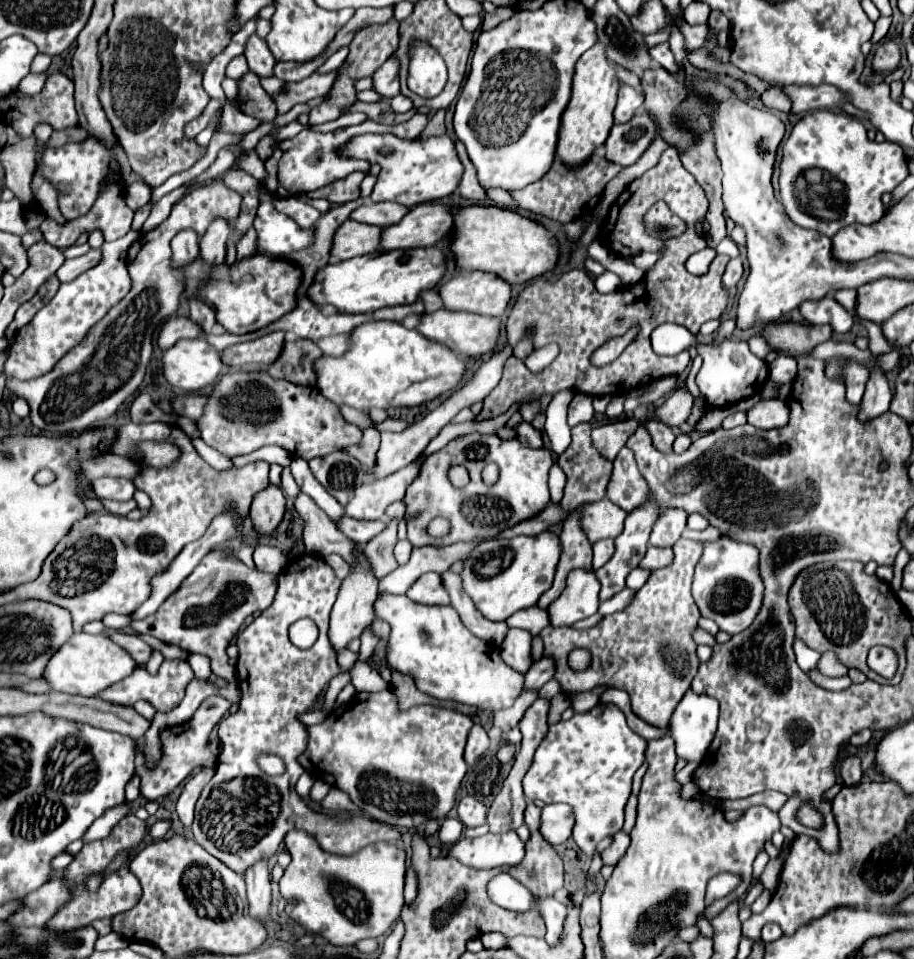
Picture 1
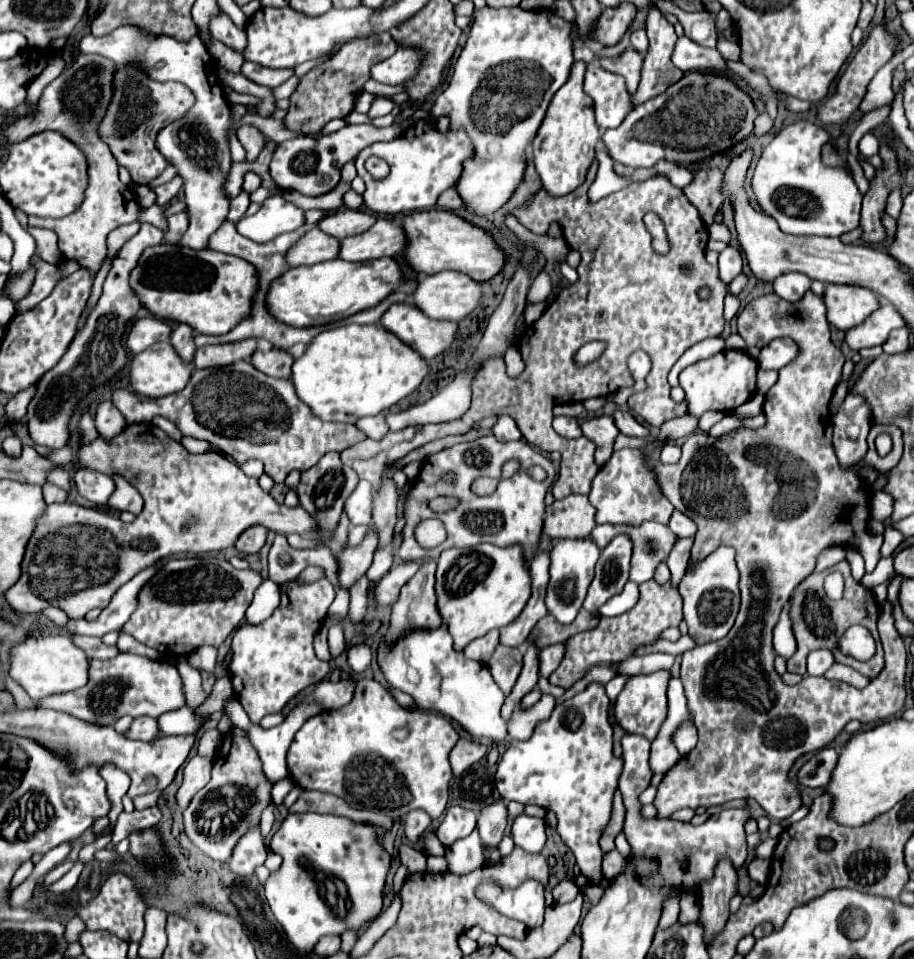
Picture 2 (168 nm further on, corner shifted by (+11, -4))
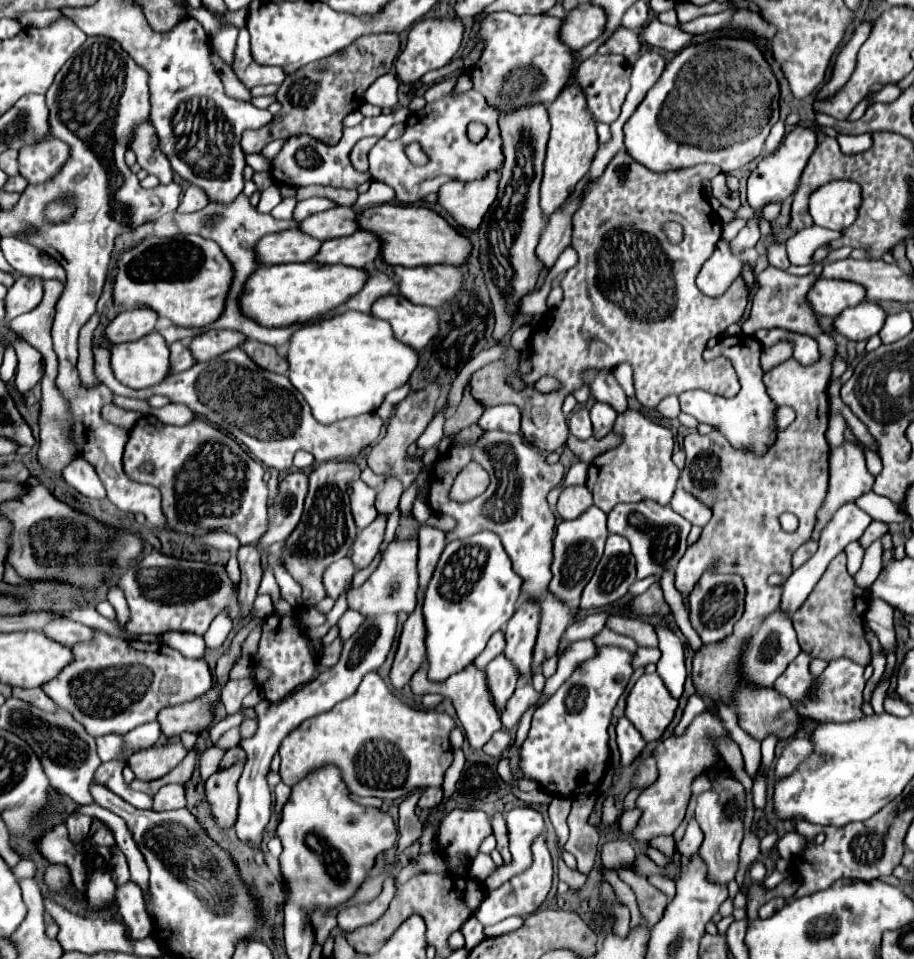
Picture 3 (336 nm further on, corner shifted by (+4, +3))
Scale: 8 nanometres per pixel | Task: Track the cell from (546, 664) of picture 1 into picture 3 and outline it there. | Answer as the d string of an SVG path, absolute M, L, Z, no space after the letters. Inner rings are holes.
M599 612L599 614L589 614L587 618L583 620L577 620L577 622L571 622L561 638L561 644L559 644L559 652L557 656L561 656L569 644L577 642L577 640L593 640L605 626L605 620L607 620L607 614Z

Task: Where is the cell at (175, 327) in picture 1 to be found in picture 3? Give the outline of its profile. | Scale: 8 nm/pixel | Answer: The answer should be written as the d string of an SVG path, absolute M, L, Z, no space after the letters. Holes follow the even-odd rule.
M133 308L121 312L105 330L105 336L119 344L119 342L133 342L139 340L141 336L147 336L149 332L155 330L157 326L157 312L151 308Z

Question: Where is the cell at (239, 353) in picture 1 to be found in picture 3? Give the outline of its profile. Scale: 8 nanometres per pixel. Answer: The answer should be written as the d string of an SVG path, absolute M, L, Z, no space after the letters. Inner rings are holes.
M207 330L199 334L191 342L191 352L197 362L207 362L211 358L221 356L223 352L229 352L233 348L239 348L247 336L241 336L241 332L229 332L229 330Z

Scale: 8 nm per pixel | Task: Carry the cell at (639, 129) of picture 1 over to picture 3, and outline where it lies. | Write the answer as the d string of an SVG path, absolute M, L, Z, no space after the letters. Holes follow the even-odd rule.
M715 38L689 44L673 60L669 60L663 76L647 92L645 100L625 122L627 154L653 172L667 172L695 164L715 164L729 174L759 156L771 126L779 120L779 84L765 62L761 50L749 40Z

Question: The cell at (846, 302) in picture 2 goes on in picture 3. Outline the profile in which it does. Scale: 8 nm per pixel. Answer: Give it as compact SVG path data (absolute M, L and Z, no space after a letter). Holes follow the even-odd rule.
M819 278L807 294L813 310L821 316L839 316L845 308L857 306L867 300L867 292L861 284L849 280L829 280Z

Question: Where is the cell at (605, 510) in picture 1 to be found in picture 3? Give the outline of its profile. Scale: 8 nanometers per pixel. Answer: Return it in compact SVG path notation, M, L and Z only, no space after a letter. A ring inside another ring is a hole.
M569 486L559 496L557 512L563 520L575 520L591 506L593 506L593 494L589 492L587 486Z

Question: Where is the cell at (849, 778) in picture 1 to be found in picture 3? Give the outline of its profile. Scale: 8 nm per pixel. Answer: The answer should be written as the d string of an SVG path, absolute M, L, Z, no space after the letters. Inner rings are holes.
M791 738L785 744L783 754L775 760L775 774L777 778L791 776L811 754L815 752L815 746L809 738Z

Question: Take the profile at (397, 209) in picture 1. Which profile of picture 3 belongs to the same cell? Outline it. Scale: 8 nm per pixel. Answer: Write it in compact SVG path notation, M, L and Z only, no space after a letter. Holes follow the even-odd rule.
M337 206L321 214L313 214L299 224L303 232L319 240L331 240L341 236L351 236L359 230L359 214L353 208Z

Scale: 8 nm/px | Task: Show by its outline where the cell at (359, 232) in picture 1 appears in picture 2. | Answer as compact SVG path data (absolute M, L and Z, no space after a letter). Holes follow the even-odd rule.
M314 227L286 251L286 265L314 265L330 261L334 259L334 255L338 255L338 239L330 239L330 235L322 235L322 231Z

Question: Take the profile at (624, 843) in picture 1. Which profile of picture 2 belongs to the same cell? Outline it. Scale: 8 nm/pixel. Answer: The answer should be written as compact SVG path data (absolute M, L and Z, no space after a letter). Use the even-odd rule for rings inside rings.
M614 849L614 851L610 851L610 853L604 855L602 869L604 869L604 877L606 879L616 879L616 877L620 877L620 875L626 873L626 859Z

